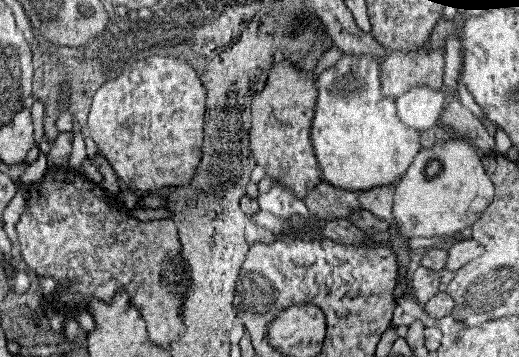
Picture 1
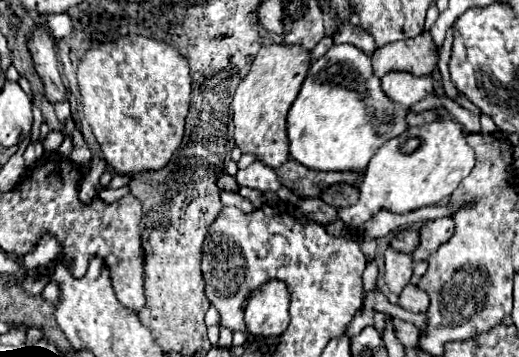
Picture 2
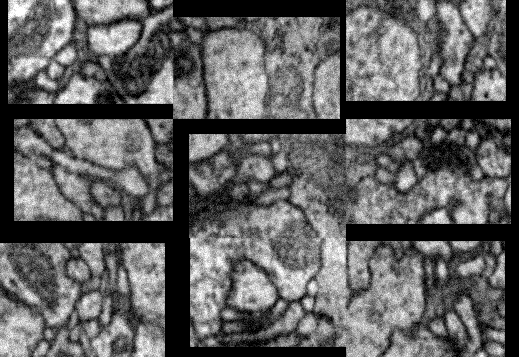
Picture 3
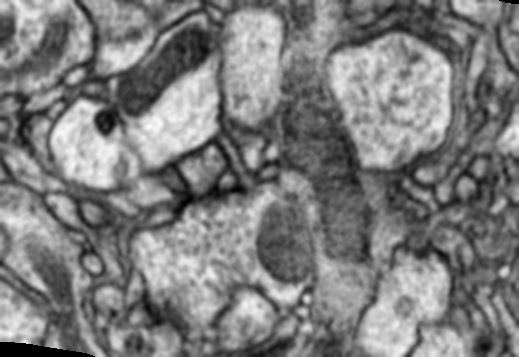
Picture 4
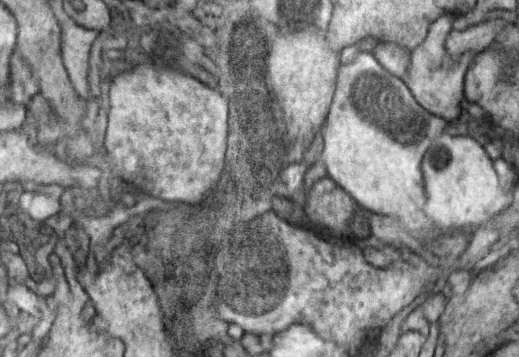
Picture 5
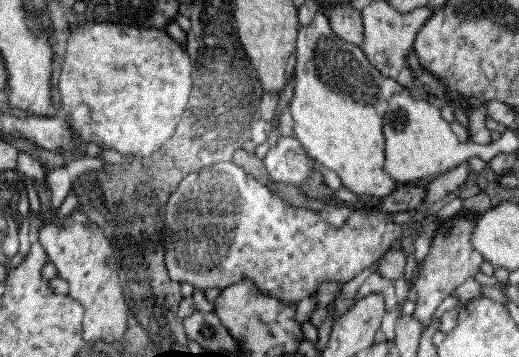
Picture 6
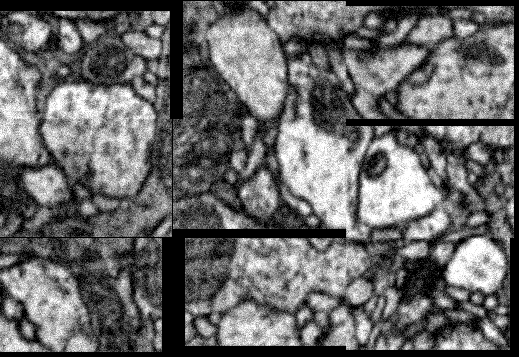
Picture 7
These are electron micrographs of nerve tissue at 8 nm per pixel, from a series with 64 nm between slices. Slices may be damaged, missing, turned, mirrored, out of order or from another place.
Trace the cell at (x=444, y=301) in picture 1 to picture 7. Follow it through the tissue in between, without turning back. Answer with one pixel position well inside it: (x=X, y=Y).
(x=361, y=290)

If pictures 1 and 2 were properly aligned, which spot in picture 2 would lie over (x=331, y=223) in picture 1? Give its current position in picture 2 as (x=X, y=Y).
(x=305, y=199)

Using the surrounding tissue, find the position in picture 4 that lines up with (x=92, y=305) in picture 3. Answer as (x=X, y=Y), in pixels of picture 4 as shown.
(x=105, y=298)

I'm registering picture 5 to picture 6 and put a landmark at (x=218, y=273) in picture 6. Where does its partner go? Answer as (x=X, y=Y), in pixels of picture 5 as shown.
(x=274, y=314)

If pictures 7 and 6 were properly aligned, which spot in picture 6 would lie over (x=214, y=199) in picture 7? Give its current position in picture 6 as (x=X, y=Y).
(x=236, y=164)

